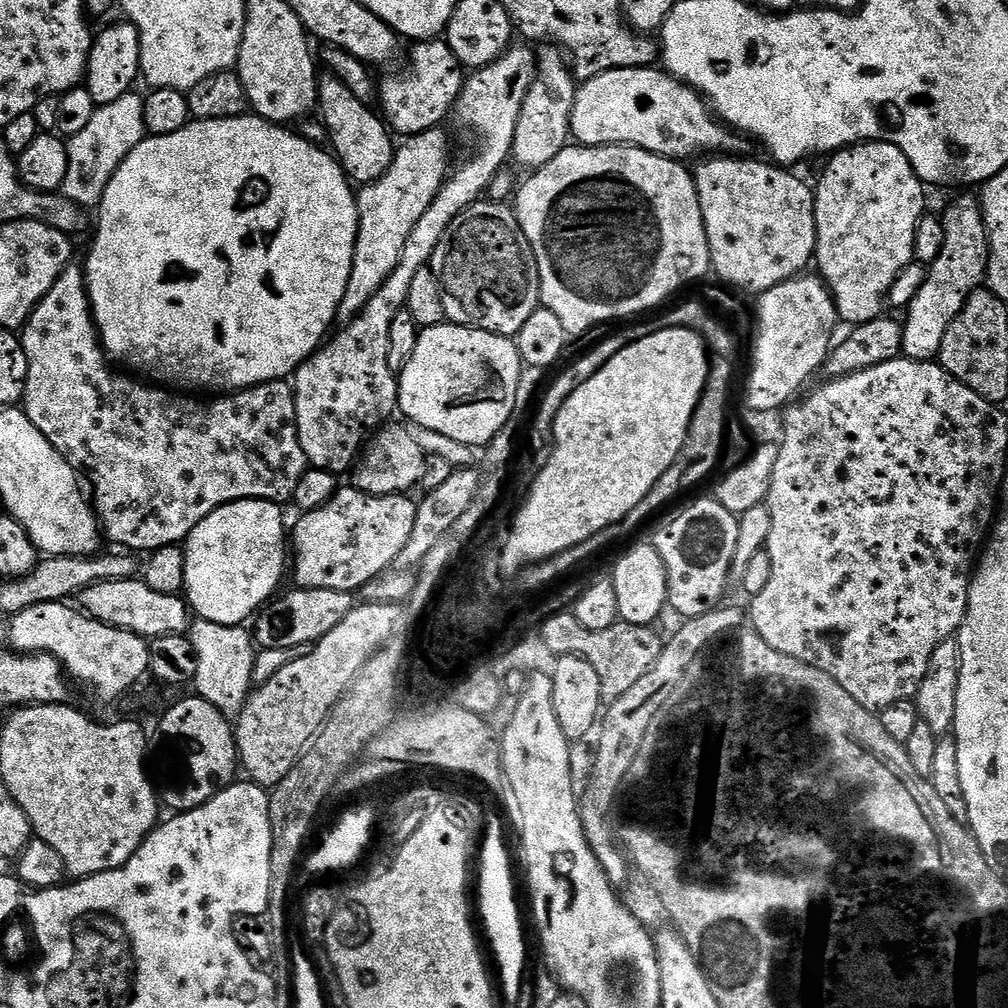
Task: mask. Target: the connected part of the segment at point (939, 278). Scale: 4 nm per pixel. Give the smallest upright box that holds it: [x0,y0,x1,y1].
[902,195,988,361]

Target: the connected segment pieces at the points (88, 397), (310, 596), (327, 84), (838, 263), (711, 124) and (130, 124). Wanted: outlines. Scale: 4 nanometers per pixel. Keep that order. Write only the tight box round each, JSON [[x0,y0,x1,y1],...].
[[22,262,310,554],[254,587,358,649],[318,74,394,185],[814,140,926,326],[571,66,735,162],[62,91,146,210]]

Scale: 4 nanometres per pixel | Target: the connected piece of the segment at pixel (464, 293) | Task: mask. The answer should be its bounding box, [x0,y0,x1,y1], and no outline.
[430,202,541,338]

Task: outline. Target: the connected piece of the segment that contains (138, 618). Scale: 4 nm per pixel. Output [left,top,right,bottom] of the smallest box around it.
[78,578,190,638]

